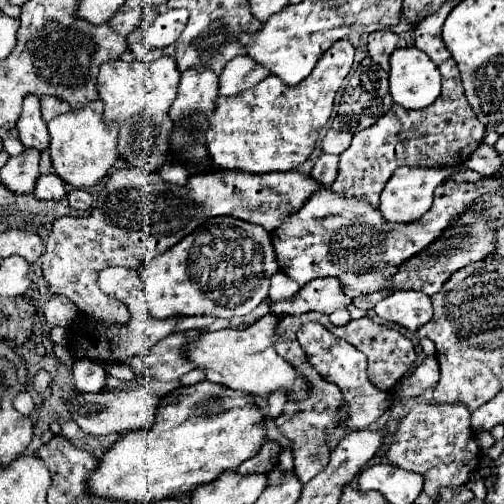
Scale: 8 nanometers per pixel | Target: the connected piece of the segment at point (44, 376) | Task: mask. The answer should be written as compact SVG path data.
M39 371L32 379L32 385L39 393L44 393L52 381L51 375L45 371Z

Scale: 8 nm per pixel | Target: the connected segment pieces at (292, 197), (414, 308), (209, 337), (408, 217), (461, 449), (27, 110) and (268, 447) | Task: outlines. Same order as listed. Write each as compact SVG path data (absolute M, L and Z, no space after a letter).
M125 167L109 175L89 215L67 215L53 223L47 249L41 255L43 277L49 283L51 293L69 297L79 311L91 315L93 319L103 323L127 323L127 307L121 301L103 295L99 289L99 271L115 265L139 269L143 263L189 235L191 219L231 215L273 231L289 215L299 211L305 199L317 189L321 189L321 185L299 171L269 175L229 171L227 175L213 175L211 171L201 169L197 175L189 177L185 187L179 187L163 183L157 173L143 173L137 167Z
M393 291L377 303L375 313L385 321L417 331L431 319L433 307L431 299L421 291Z
M267 313L247 329L221 329L203 333L189 345L187 355L191 361L195 361L197 367L207 371L207 381L221 383L229 389L237 389L257 397L283 391L287 399L293 399L293 403L305 401L309 397L309 383L305 383L301 373L289 361L281 359L273 349L271 335L277 321L279 319L273 313Z
M401 167L393 173L381 193L381 215L389 223L411 223L423 217L433 203L433 191L439 183L443 183L451 173L459 169L425 169L425 167Z
M421 403L415 405L397 425L393 435L393 443L387 447L385 457L389 463L417 471L425 477L423 491L433 499L439 501L441 487L455 489L469 481L475 467L481 463L481 449L475 441L475 433L471 429L471 411L465 405L455 403Z
M35 95L25 97L23 113L17 121L17 129L19 129L19 139L25 147L35 147L35 149L43 151L49 145L49 133L47 133L45 121L41 117L39 97L35 97Z
M267 441L261 449L259 449L259 453L257 455L253 455L251 459L247 459L243 465L239 465L239 473L269 473L271 471L271 467L277 463L277 453L279 453L279 449L277 449L279 445L277 443L271 443L271 441Z

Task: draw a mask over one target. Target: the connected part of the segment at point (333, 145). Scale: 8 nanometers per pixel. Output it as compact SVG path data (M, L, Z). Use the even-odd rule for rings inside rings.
M329 129L327 135L323 137L321 149L323 149L323 153L335 153L335 155L339 155L339 153L343 153L343 151L349 147L351 137L353 137L353 133L345 133L345 131Z

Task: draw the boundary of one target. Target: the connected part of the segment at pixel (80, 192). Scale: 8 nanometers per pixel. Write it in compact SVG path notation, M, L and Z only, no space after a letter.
M71 189L67 193L67 201L69 201L69 207L79 211L87 211L93 205L93 199L85 189Z

